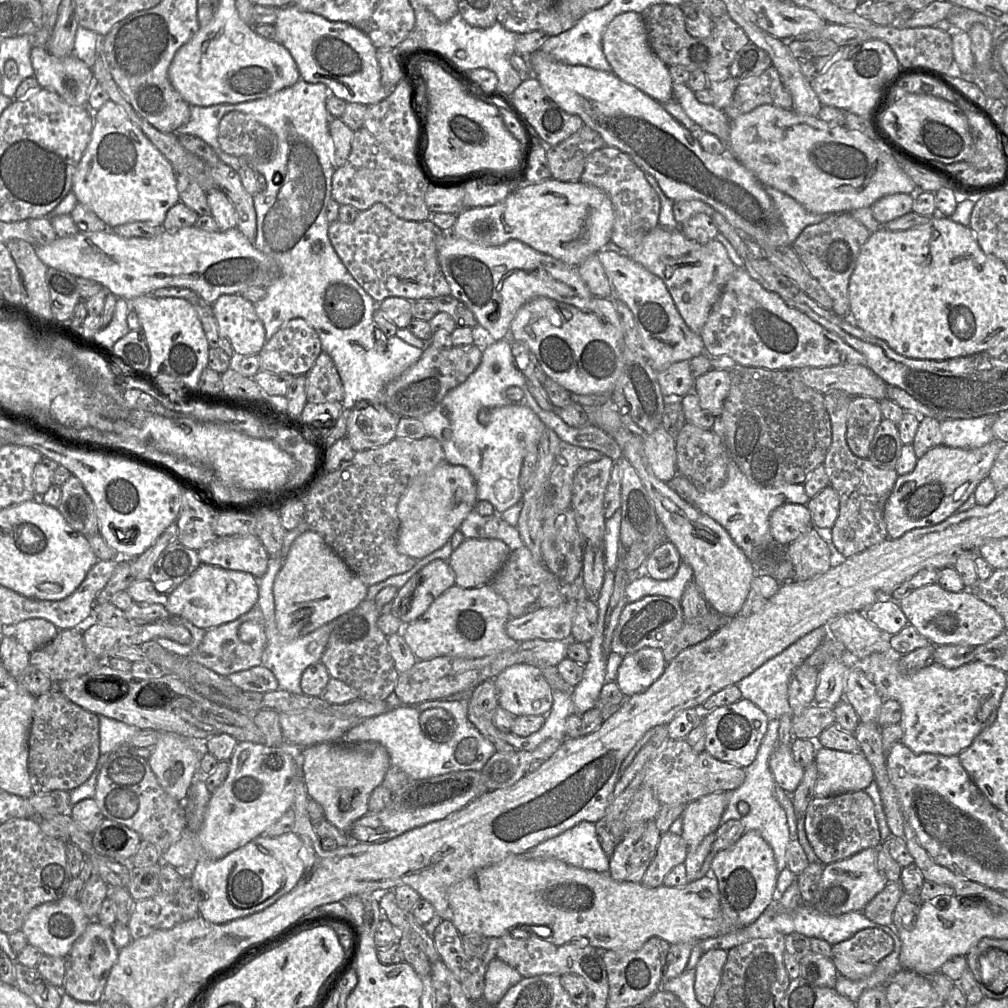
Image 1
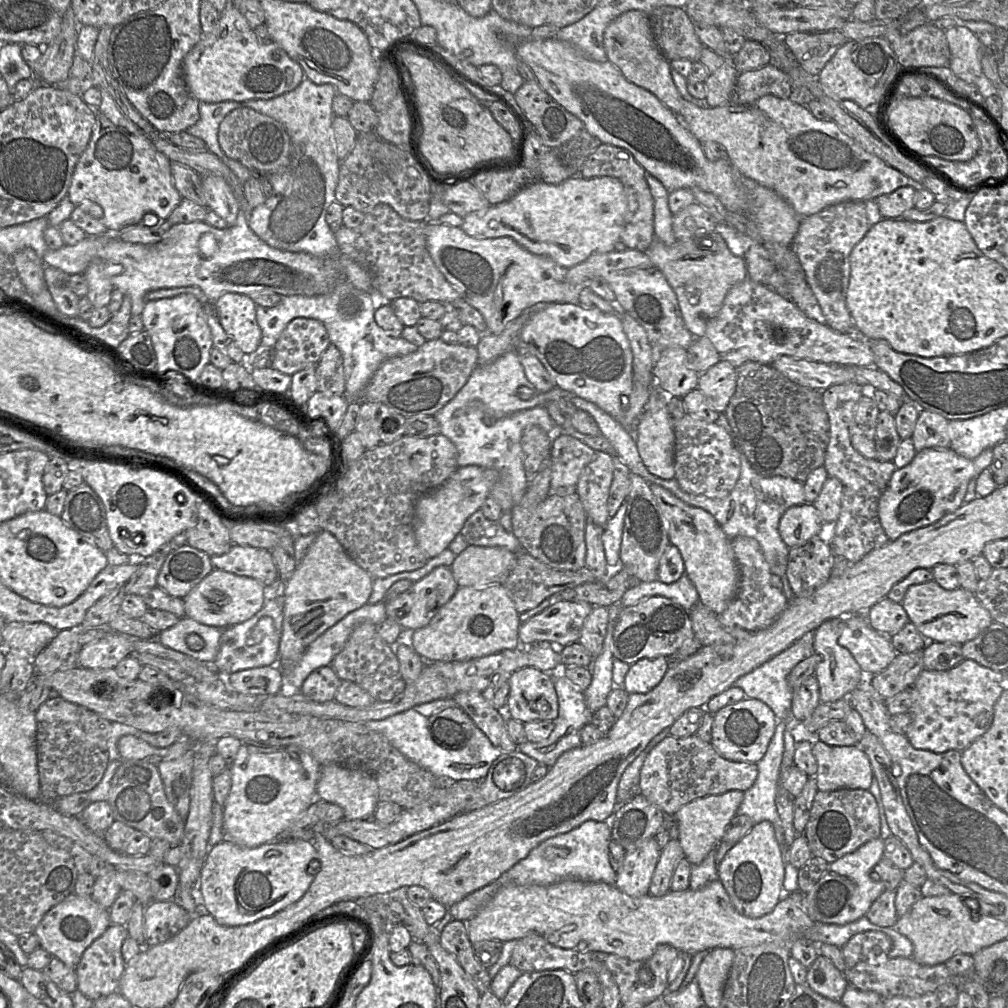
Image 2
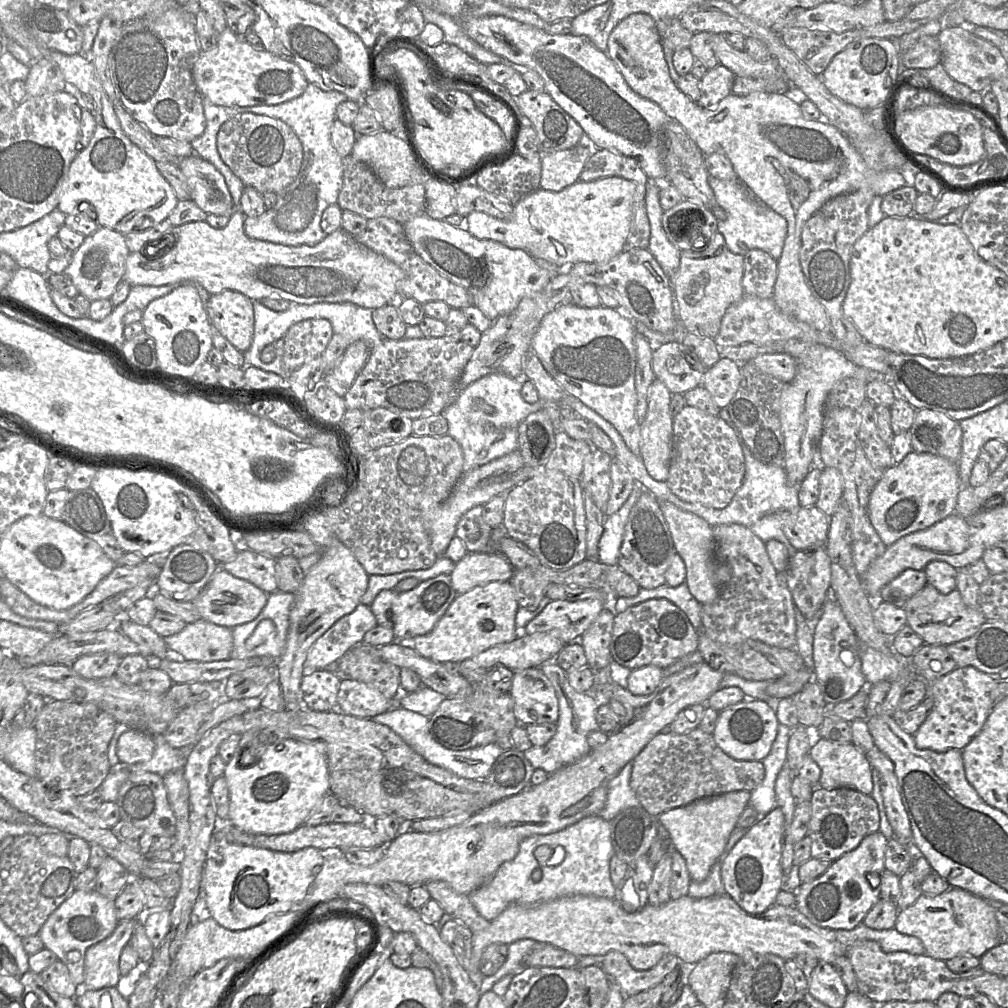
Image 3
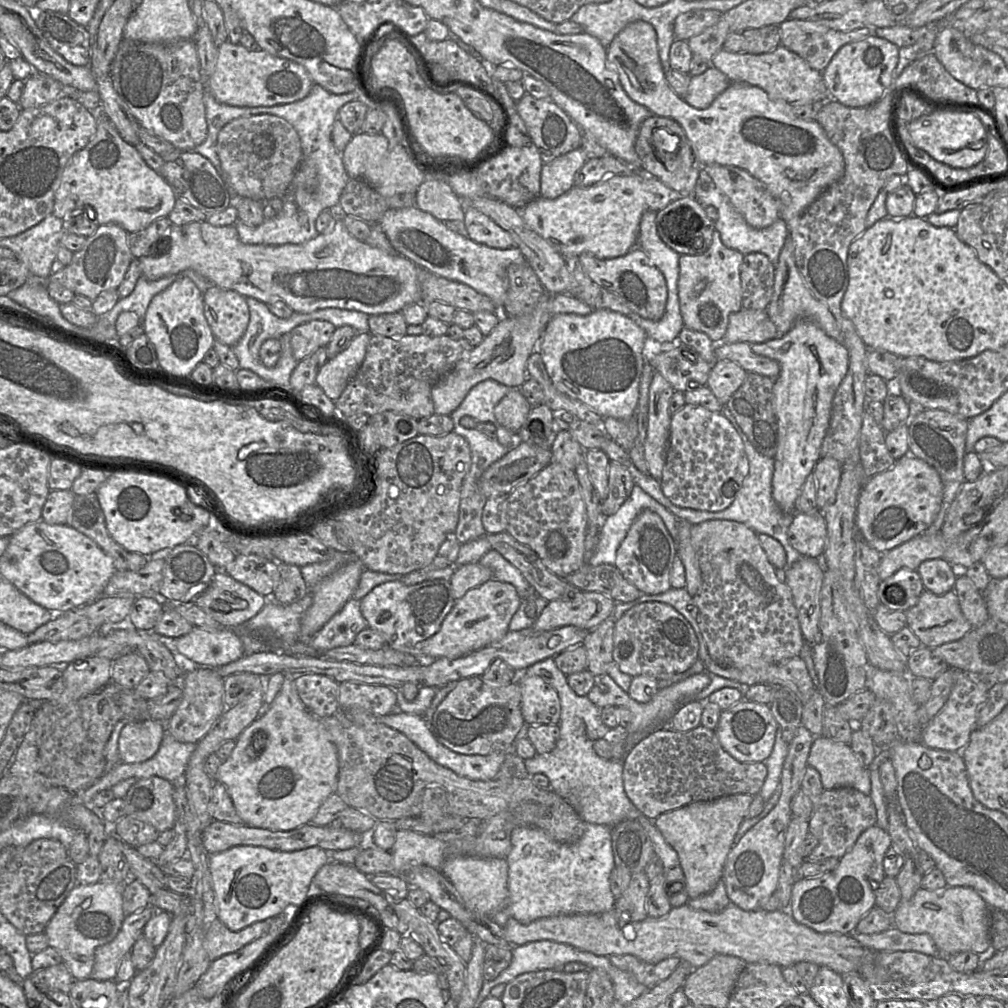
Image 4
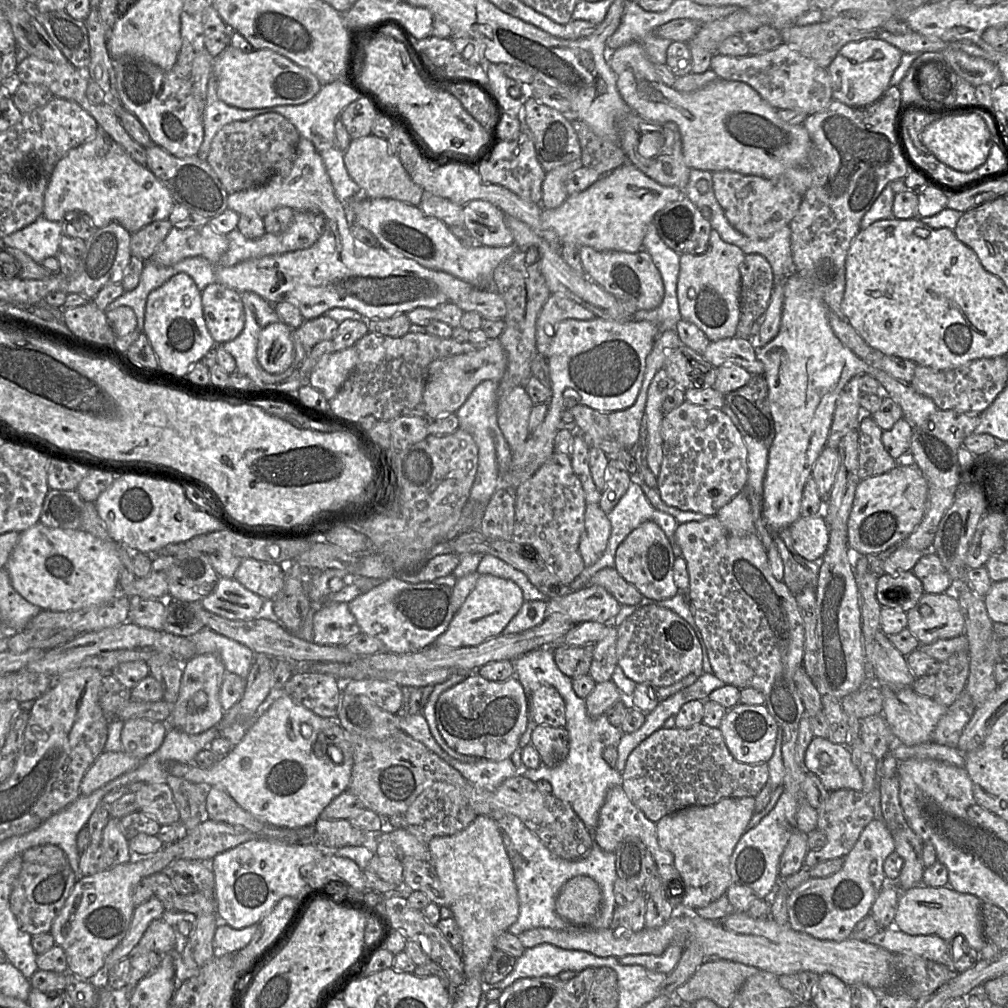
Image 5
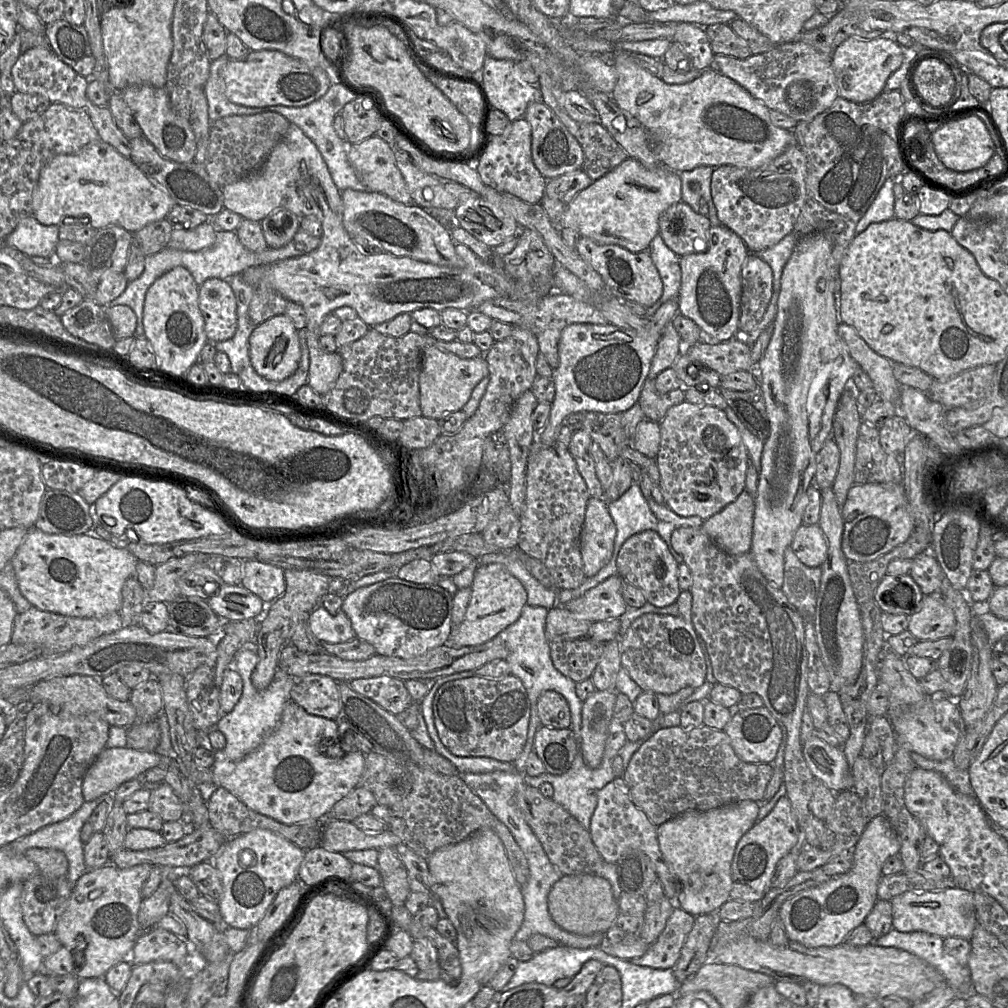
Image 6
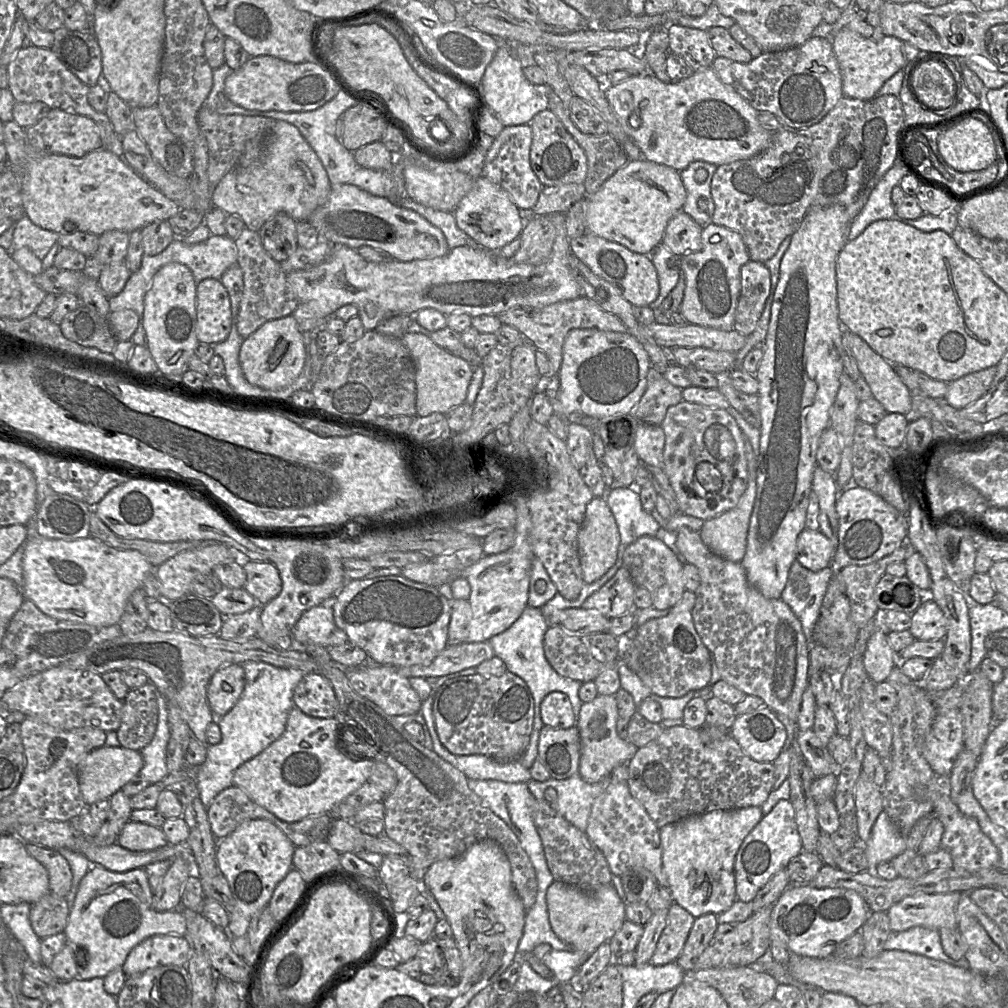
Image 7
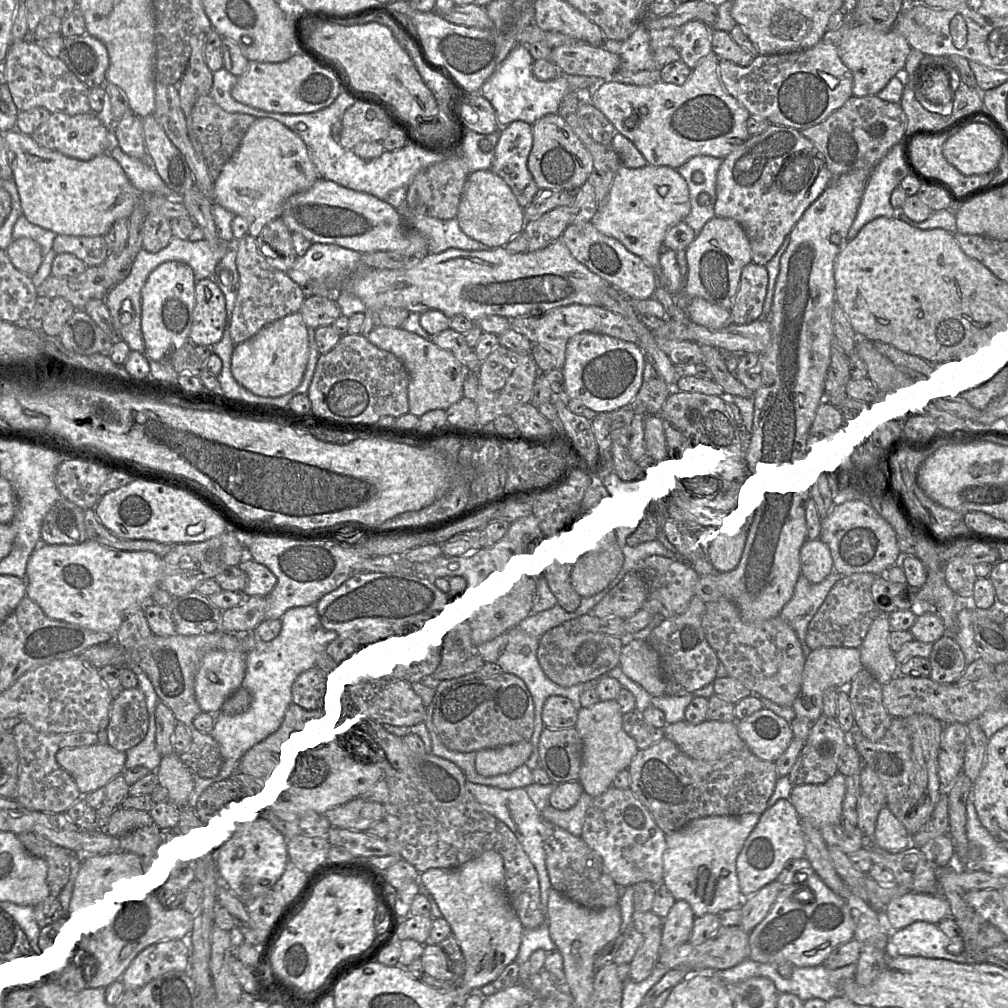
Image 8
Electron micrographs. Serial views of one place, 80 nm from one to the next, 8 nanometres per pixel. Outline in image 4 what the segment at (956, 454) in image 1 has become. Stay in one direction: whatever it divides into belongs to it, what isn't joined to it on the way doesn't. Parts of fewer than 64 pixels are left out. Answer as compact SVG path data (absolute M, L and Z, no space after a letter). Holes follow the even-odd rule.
M910 454L904 455L890 469L867 478L858 496L856 530L883 555L923 533L935 520L942 496L943 486L938 472L925 461Z

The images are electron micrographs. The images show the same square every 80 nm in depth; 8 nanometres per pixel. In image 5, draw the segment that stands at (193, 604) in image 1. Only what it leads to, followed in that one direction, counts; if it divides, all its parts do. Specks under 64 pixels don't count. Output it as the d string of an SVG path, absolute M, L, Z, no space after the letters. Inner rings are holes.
M219 578L214 590L200 602L203 608L230 620L257 617L264 599L251 592L234 578Z

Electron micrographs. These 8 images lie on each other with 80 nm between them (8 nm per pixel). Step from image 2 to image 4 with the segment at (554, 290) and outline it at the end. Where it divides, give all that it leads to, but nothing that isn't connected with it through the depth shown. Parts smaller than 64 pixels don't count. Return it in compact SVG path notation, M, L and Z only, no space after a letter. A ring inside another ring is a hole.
M417 206L391 209L378 223L395 250L420 268L466 284L488 296L499 308L503 307L508 280L506 269L513 263L525 263L526 259L516 246L509 249L490 248L468 237L453 232L445 223Z

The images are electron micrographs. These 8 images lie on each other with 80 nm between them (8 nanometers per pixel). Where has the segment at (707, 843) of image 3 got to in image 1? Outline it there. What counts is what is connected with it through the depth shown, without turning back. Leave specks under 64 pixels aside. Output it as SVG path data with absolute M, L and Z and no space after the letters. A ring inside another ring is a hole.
M727 792L702 796L684 806L681 814L682 833L688 850L695 849L710 833L720 826L721 816L728 804Z

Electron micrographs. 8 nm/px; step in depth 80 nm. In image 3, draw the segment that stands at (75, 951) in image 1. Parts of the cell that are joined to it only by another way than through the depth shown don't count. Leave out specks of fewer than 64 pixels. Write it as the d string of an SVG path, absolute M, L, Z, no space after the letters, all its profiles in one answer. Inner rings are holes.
M141 919L119 921L109 937L86 950L84 982L81 989L98 990L116 987L121 977L119 970L120 955L123 948L130 943L138 921Z

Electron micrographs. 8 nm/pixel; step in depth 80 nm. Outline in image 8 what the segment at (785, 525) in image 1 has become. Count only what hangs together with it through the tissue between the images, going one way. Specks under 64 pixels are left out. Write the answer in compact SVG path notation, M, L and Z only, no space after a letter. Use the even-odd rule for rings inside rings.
M807 537L800 549L800 569L810 583L822 582L833 570L833 560L827 544L820 538Z

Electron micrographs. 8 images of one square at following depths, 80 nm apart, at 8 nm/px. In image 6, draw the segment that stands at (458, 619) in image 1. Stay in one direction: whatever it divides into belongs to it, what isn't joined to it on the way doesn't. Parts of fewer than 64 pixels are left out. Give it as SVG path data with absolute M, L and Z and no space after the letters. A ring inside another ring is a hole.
M502 564L478 565L471 585L471 597L463 621L453 626L445 645L453 648L481 645L513 624L527 604L527 593L522 583Z

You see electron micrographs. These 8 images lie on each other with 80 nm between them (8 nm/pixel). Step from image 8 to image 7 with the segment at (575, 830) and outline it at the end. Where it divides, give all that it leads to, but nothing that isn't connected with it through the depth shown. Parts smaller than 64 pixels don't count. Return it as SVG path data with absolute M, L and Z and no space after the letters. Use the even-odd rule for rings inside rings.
M579 773L568 779L548 780L555 786L557 799L550 804L559 815L582 832L585 832L595 799L611 782L611 775L597 783L585 782Z

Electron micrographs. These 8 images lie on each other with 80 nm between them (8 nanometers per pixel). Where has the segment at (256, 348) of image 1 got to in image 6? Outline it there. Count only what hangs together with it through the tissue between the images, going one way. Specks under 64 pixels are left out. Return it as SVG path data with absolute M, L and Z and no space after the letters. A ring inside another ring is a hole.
M209 278L199 286L199 309L210 342L232 338L237 329L237 300L225 280Z

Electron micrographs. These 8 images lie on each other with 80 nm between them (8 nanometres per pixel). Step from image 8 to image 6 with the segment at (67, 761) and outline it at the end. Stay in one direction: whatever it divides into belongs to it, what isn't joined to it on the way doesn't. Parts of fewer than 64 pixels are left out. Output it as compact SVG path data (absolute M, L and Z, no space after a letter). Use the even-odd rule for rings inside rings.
M106 747L88 768L82 784L84 801L89 802L103 795L113 794L123 783L142 776L147 770L161 765L170 765L175 759L164 758L157 752L139 751L129 747Z

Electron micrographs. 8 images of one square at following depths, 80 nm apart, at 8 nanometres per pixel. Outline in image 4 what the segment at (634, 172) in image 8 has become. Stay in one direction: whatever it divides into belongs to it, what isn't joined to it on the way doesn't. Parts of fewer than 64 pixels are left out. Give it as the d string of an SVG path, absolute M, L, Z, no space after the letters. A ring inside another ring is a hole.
M643 174L608 176L588 187L572 187L556 199L539 197L520 210L526 225L562 256L589 253L598 259L621 257L638 246L644 212L659 211L682 194L655 177Z

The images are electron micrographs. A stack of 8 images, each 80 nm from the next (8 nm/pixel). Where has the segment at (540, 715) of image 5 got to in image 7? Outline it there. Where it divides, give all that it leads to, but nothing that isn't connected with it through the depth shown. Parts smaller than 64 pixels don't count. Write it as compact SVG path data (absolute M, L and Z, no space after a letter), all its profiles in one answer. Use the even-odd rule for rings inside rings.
M559 691L548 693L540 704L541 720L545 726L555 729L568 729L576 725L569 697Z

